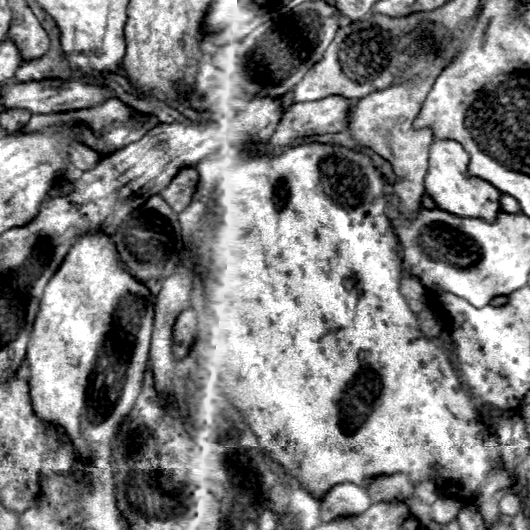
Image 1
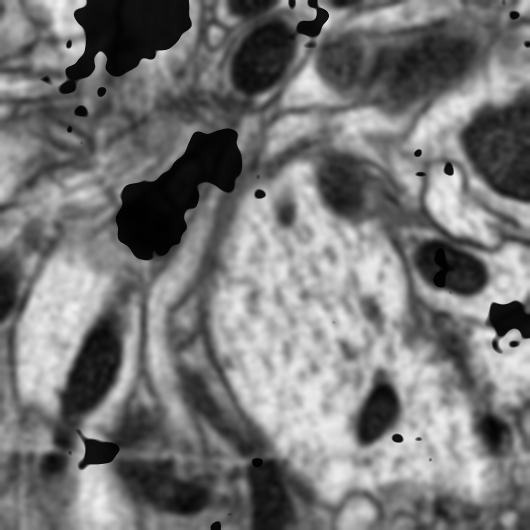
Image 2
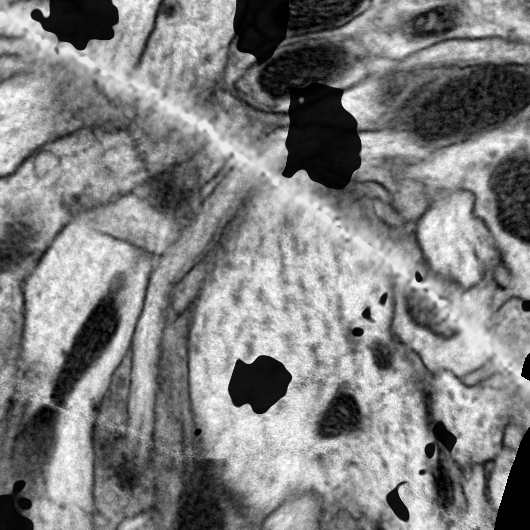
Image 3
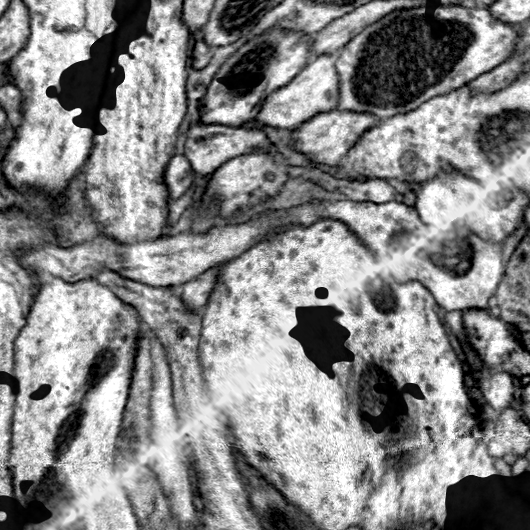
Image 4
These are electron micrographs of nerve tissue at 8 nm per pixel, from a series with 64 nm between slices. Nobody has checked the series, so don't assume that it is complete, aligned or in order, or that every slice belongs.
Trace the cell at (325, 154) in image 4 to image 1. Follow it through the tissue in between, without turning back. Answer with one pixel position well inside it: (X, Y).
(382, 121)

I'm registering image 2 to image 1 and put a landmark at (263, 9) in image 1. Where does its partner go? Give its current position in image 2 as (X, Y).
(250, 11)

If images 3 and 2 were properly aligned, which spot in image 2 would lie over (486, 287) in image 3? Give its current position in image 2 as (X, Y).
(511, 247)

